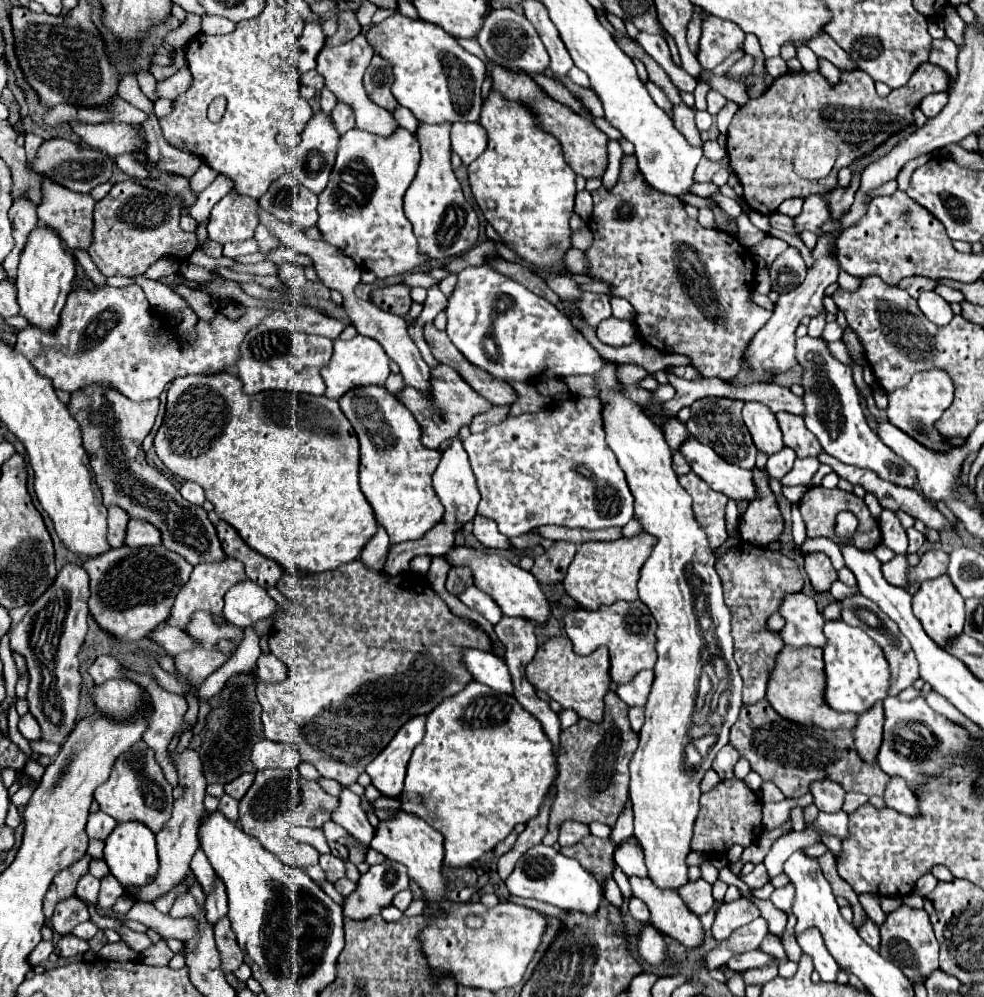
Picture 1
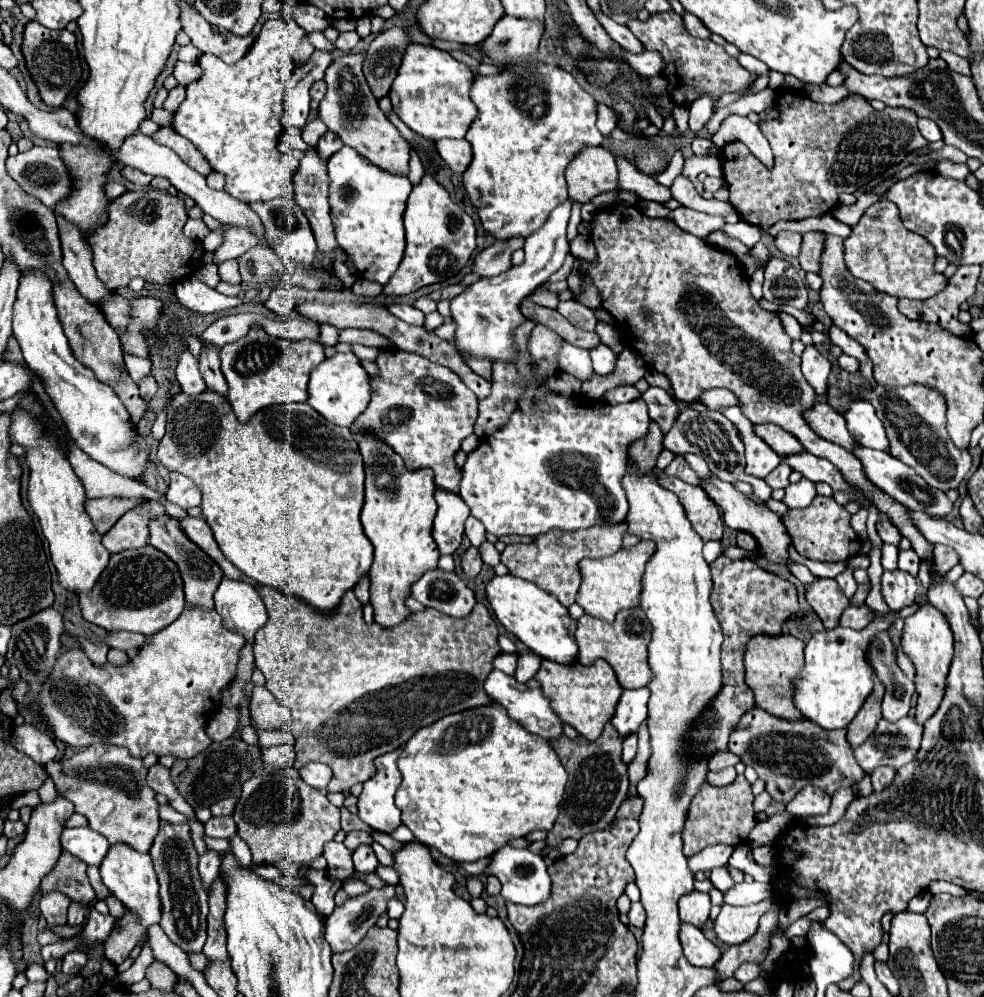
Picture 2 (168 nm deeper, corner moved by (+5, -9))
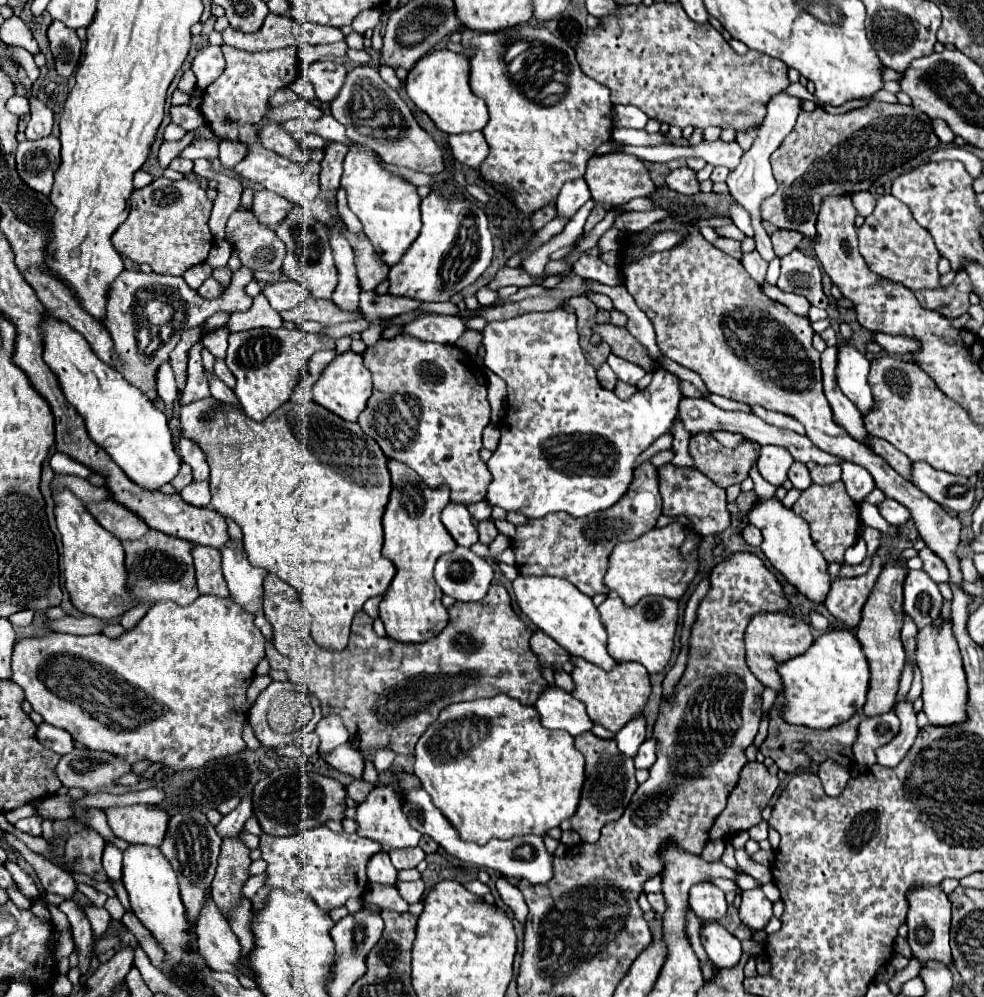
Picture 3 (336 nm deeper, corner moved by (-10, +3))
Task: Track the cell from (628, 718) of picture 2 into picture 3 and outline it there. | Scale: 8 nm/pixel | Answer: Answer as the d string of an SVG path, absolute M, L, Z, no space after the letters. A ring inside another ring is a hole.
M640 716L640 718L632 720L630 724L626 724L616 734L614 740L616 740L616 744L618 744L618 748L620 748L620 752L624 756L634 758L638 748L640 748L640 744L644 742L644 738L646 738L646 720L644 720L644 716Z

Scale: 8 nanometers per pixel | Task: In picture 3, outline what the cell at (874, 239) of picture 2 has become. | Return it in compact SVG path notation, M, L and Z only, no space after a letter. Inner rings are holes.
M890 194L878 198L874 212L858 228L858 248L868 268L880 278L892 280L910 290L940 286L940 274L936 270L940 254L932 236L928 236L928 232L914 220L912 212L908 210L908 206L904 206L904 202L896 200Z

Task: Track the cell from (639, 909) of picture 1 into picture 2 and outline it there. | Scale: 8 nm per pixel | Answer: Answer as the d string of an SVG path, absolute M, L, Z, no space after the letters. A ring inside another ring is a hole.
M633 902L631 910L629 910L629 924L635 926L635 928L643 928L645 920L647 920L647 912L645 912L643 904L641 902Z

